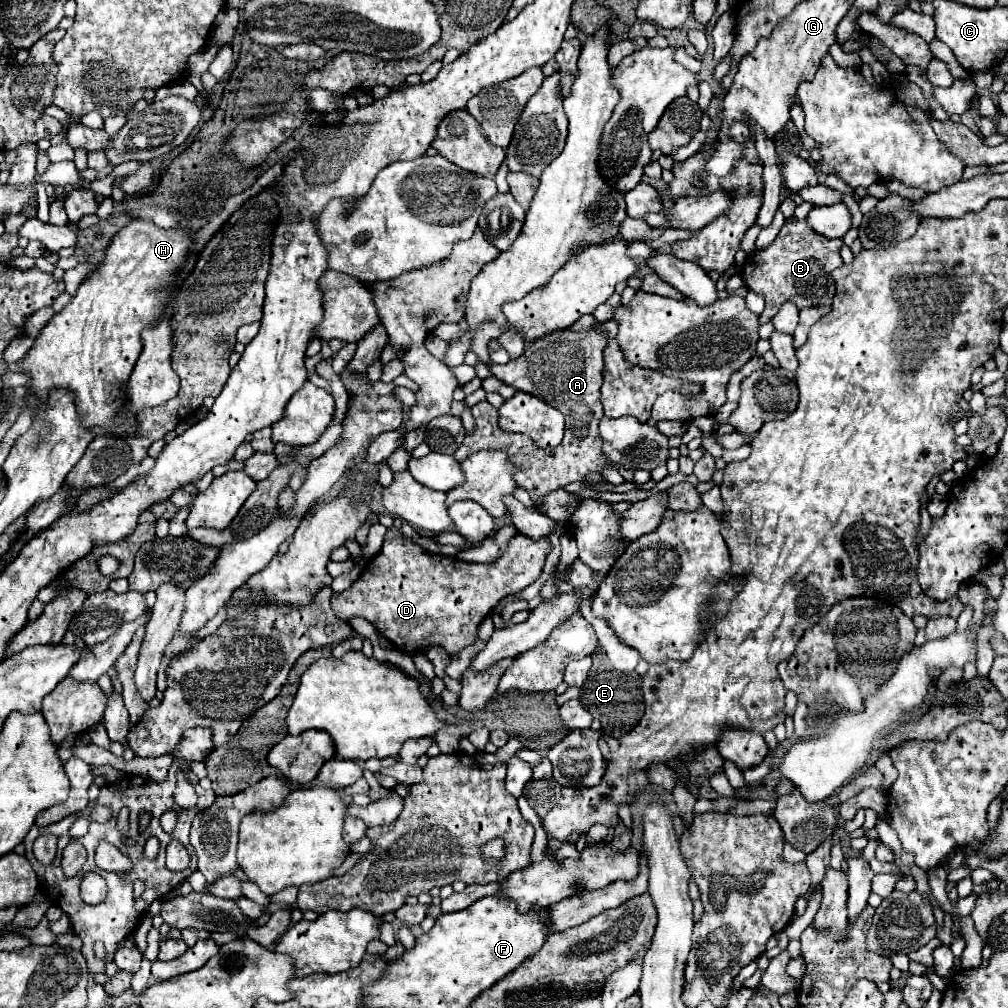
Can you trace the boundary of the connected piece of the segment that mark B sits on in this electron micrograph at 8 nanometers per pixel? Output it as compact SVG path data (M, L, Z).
M789 221L781 227L777 239L769 247L749 253L741 267L741 277L747 289L765 297L765 311L759 317L761 323L769 323L785 301L795 303L799 309L831 305L835 295L835 281L831 273L843 265L839 255L841 245L843 239L827 239L815 233L807 221Z

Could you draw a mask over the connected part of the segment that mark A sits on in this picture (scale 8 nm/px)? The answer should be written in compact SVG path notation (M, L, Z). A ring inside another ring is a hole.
M563 329L563 331L553 331L551 335L545 335L545 337L537 339L529 349L523 351L523 355L519 359L511 359L507 365L493 365L491 363L489 369L497 379L501 379L503 383L513 383L515 389L537 395L537 397L543 397L543 401L557 407L565 415L565 421L569 421L567 429L565 429L565 437L563 437L561 445L553 449L540 449L534 445L531 439L527 439L519 433L499 429L497 409L493 405L487 405L487 403L477 403L471 409L471 413L475 417L475 433L467 435L463 445L455 451L455 459L465 461L469 455L473 455L477 451L483 451L483 449L501 449L501 451L509 453L509 457L517 465L525 467L525 471L519 473L515 479L531 495L531 499L537 503L539 513L541 513L539 501L543 501L545 493L563 489L565 485L569 485L573 481L581 481L589 473L603 473L603 469L609 467L607 459L601 451L601 441L599 441L599 433L597 433L597 423L603 417L603 405L601 405L601 399L599 399L599 389L601 389L601 383L603 383L603 345L607 345L607 339L599 331L591 329L591 331L585 331L585 333L577 333L577 331L571 331L571 329Z

